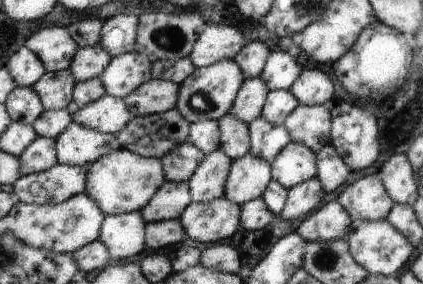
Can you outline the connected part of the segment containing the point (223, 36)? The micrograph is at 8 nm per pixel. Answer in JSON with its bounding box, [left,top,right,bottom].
[190,23,244,68]

